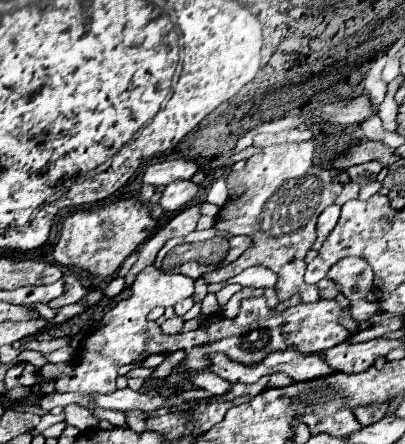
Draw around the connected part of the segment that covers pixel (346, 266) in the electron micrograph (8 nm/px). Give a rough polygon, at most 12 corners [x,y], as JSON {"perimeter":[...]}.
{"perimeter":[[346,257],[326,275],[350,299],[372,289],[372,267]]}

